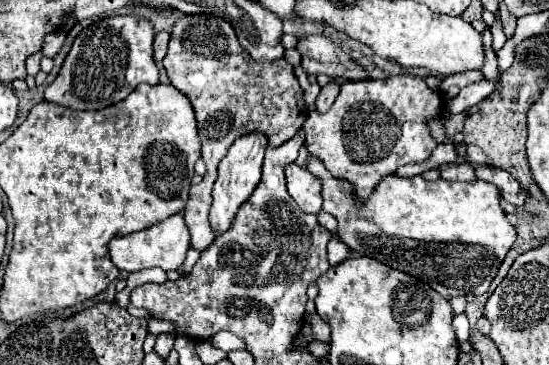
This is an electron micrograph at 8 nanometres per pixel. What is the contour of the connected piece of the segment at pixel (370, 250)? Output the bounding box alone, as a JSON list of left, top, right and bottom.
[305,155,517,299]

